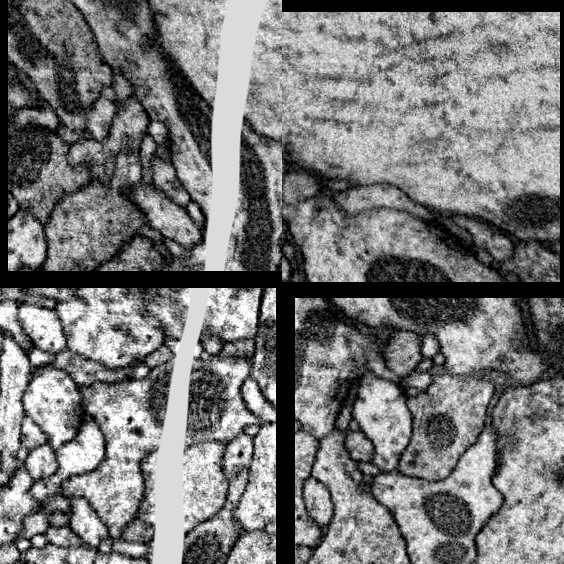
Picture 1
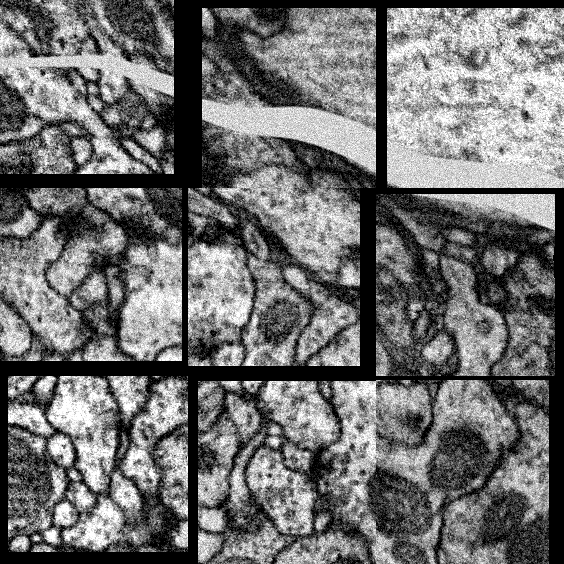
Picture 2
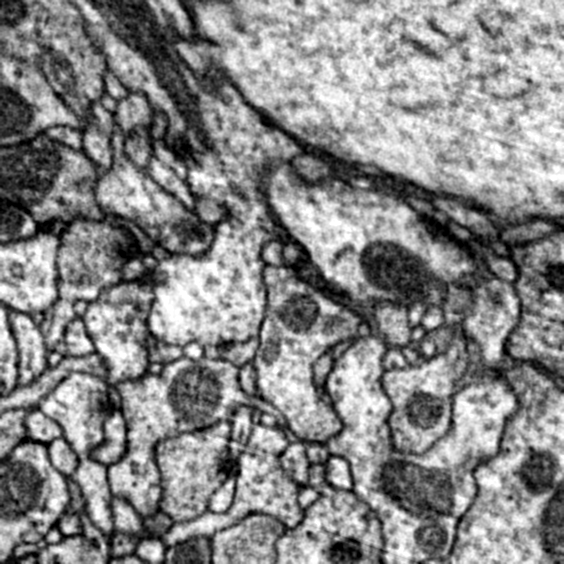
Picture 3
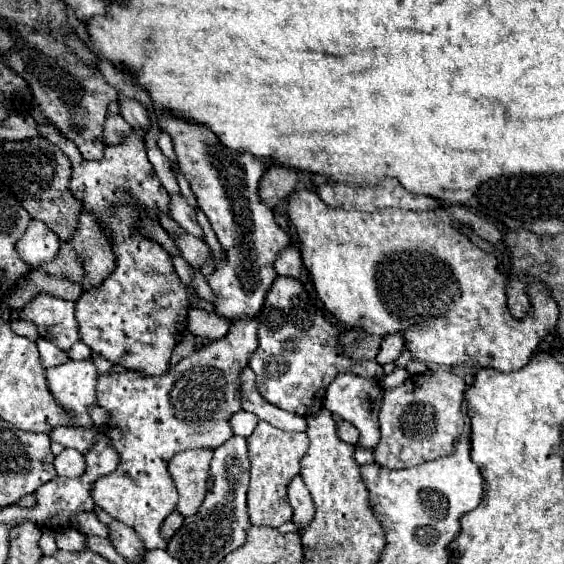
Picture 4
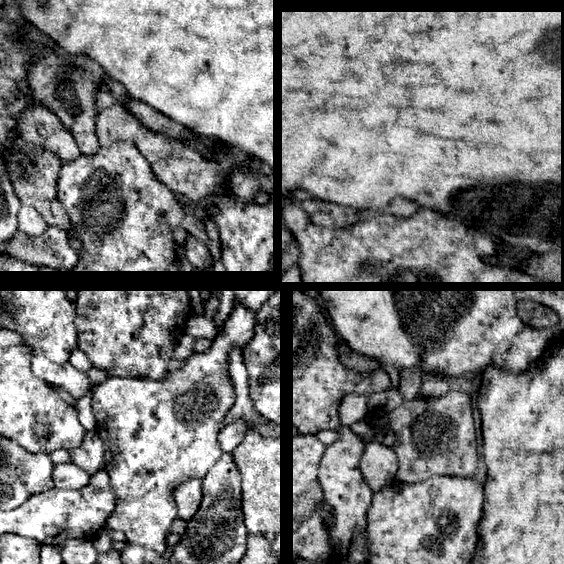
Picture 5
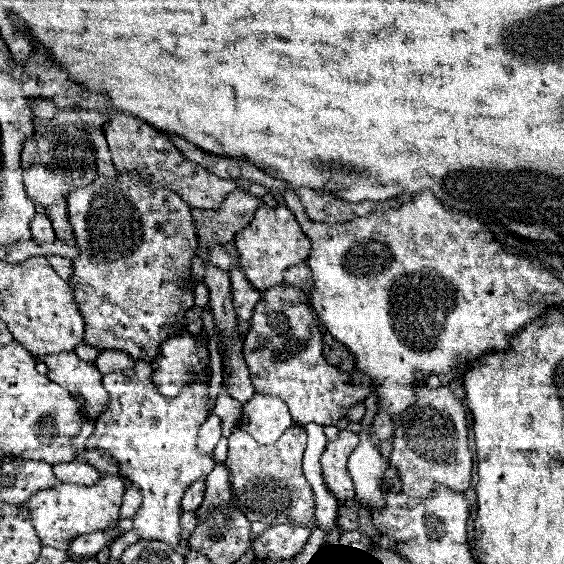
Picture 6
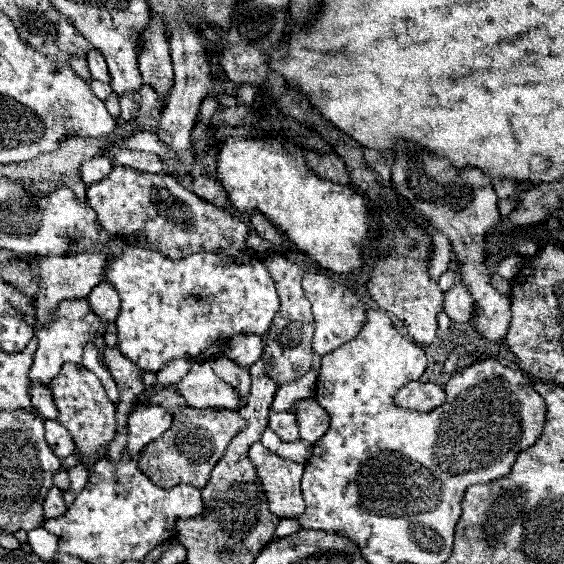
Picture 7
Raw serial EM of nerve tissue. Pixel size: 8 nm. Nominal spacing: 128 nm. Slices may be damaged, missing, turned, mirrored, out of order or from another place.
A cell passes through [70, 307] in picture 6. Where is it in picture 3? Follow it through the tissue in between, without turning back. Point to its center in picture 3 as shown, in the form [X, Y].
[79, 344]

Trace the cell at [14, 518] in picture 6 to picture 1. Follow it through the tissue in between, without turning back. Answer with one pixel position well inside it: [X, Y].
[4, 557]

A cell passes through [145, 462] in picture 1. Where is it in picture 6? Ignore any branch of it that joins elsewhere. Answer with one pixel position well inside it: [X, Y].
[192, 500]

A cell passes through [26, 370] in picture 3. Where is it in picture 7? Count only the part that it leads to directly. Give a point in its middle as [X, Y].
[9, 312]

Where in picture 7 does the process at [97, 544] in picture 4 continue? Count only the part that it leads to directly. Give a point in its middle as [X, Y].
[54, 508]

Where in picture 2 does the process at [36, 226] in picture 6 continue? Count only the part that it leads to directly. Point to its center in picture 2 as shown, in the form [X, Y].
[19, 270]

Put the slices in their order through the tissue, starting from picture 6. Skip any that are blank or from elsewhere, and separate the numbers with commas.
6, 5, 4, 1, 3, 2, 7

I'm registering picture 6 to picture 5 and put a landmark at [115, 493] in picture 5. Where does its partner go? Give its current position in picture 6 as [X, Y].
[118, 484]

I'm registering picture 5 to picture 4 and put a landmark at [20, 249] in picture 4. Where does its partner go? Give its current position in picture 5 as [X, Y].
[10, 238]

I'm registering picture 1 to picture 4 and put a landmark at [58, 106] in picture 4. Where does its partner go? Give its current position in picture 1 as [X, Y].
[54, 93]

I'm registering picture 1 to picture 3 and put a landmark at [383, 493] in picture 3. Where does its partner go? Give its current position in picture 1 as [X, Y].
[403, 509]

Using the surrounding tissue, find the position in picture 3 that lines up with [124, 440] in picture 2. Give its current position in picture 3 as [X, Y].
[119, 438]

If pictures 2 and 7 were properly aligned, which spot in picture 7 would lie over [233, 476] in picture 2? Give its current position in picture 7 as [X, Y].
[226, 460]

